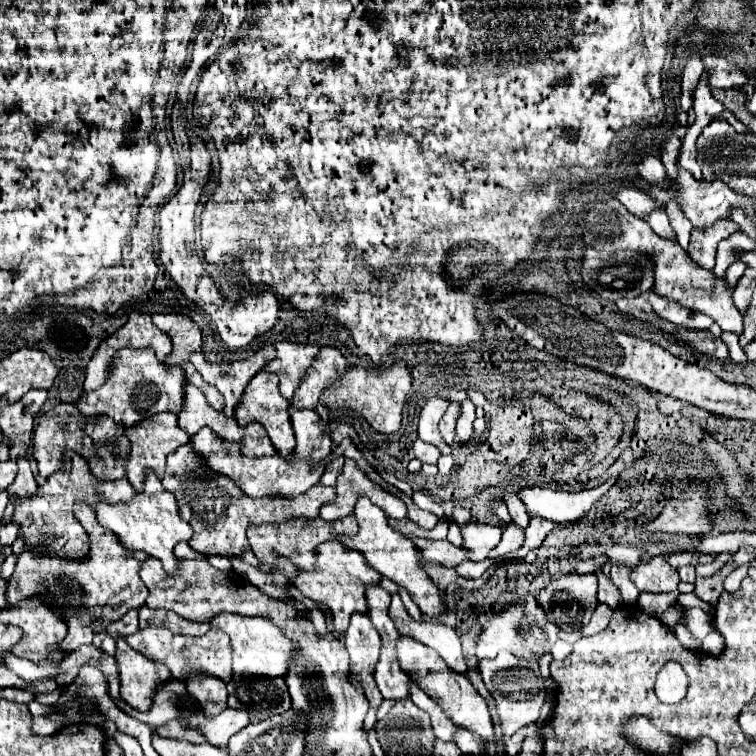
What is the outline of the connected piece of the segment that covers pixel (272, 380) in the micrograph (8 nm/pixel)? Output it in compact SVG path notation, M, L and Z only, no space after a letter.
M259 370L247 384L239 404L235 406L235 420L239 424L247 424L251 420L257 420L259 424L263 424L263 428L267 430L271 444L275 446L275 450L281 456L289 456L295 448L295 434L293 434L293 426L291 426L291 418L289 418L289 400L285 400L279 392L279 380L275 374L267 372L267 370Z

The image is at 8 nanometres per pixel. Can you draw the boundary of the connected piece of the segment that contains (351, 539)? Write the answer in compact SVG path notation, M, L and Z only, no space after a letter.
M359 498L359 502L355 502L355 516L357 516L357 522L359 522L359 532L355 536L347 536L347 534L341 534L337 540L343 542L345 546L353 548L353 550L359 550L367 564L371 564L371 568L375 568L379 574L391 578L395 584L399 586L405 586L407 592L411 594L413 602L421 608L423 614L427 616L435 616L439 612L445 610L443 606L443 592L433 584L433 580L425 574L423 566L421 566L421 560L419 560L419 554L415 550L415 544L405 538L403 534L399 534L389 522L387 522L387 516L385 512L375 506L371 500L367 498Z

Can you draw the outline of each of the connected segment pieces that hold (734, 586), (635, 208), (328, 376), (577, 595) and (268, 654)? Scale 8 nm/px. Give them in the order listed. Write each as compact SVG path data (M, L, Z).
M744 564L733 570L725 579L723 587L725 591L735 592L738 590L742 580L747 576L750 564Z
M621 186L615 190L615 198L627 206L627 210L639 218L645 218L647 212L655 210L655 208L661 208L649 194L641 192L641 190L635 190L631 186Z
M321 346L315 362L311 364L311 370L307 370L307 376L295 390L291 404L295 408L313 410L319 402L319 396L333 384L333 376L339 376L339 372L345 370L345 364L347 362L339 348Z
M576 572L562 576L550 582L539 595L536 596L539 606L543 606L543 612L549 622L553 622L563 632L577 632L581 626L589 622L593 610L597 606L597 577L593 573L580 575Z
M219 612L219 616L211 618L213 626L219 626L229 638L231 638L231 646L233 646L233 672L235 674L259 674L259 676L283 676L287 672L287 662L295 656L295 644L291 640L287 640L281 630L263 616L239 616L233 612Z

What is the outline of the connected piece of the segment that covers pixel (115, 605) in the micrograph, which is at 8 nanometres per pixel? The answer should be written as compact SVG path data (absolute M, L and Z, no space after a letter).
M77 500L73 512L89 534L91 548L87 558L65 558L51 554L49 550L45 550L45 556L43 552L35 554L35 550L23 552L19 556L13 578L7 582L7 602L11 606L19 606L19 602L25 598L37 598L47 608L57 608L57 614L67 624L67 636L61 642L61 648L65 652L77 650L83 644L91 644L97 618L113 622L123 618L129 610L139 610L141 606L145 606L147 588L139 578L139 568L151 558L144 552L123 548L123 544L115 540L115 534L107 532L107 528L97 522L95 512L87 502Z

